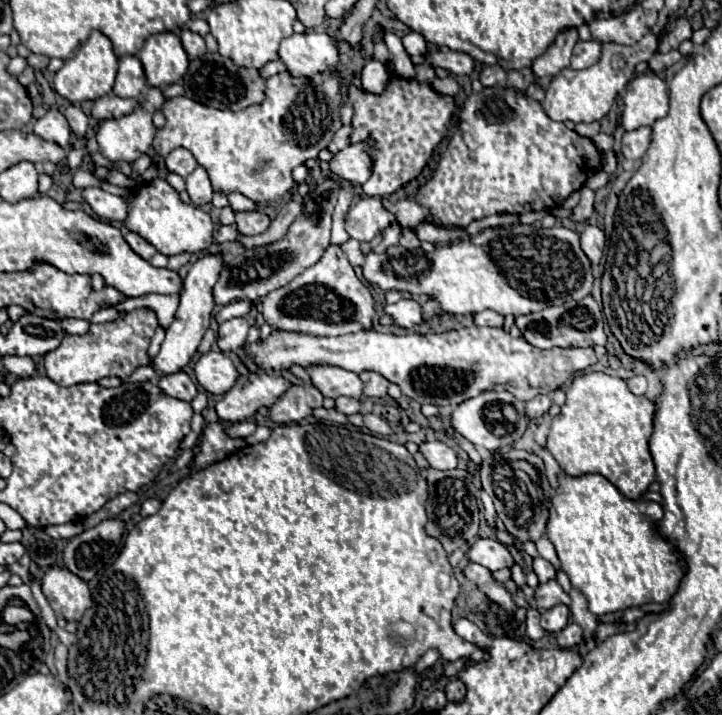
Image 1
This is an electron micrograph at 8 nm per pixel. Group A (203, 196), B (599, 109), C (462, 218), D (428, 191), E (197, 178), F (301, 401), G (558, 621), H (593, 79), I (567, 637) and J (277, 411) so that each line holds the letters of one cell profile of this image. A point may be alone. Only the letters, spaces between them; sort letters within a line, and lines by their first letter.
A E
B H
C D
F J
G
I

